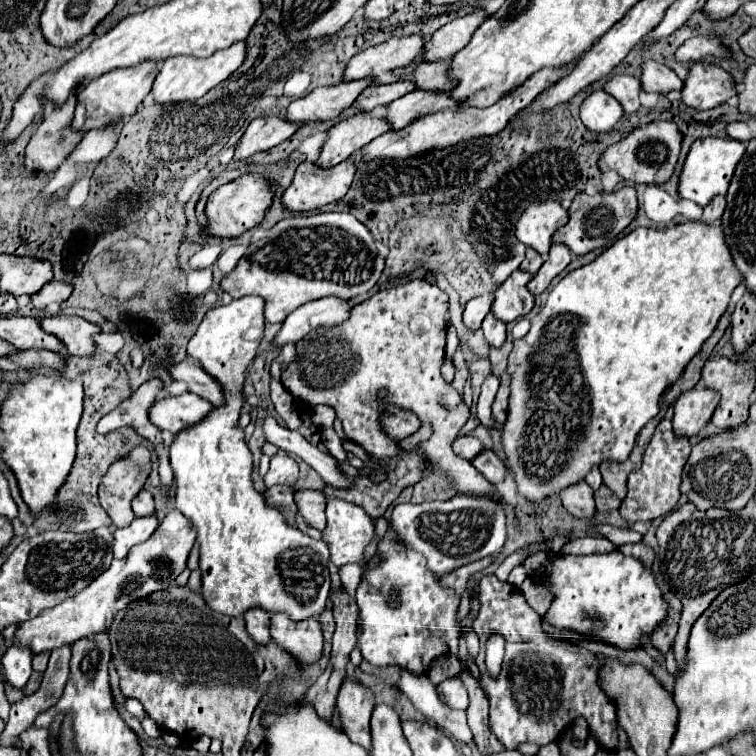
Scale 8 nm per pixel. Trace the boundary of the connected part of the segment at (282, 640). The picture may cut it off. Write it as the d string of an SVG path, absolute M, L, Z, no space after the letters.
M283 613L271 615L271 639L281 649L291 653L299 663L317 663L323 655L323 633L321 633L321 625L317 619L307 619L307 621L295 623Z

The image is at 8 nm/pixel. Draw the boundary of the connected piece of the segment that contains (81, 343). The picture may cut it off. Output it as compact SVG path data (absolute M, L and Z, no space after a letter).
M77 315L67 317L45 317L41 319L41 325L47 333L57 335L63 339L69 355L79 355L79 357L91 357L95 353L95 341L93 337L101 333L101 327L95 323L89 323Z

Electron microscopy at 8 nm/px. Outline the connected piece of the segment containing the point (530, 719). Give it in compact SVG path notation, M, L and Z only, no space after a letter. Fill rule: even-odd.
M485 575L477 597L481 601L481 611L473 621L473 631L479 635L481 649L475 663L481 673L481 687L489 695L491 731L505 749L515 749L523 741L537 745L557 741L561 731L569 727L575 717L583 715L599 745L613 751L617 745L615 705L597 685L597 659L587 649L543 631L541 615L529 607L523 593L511 583L499 581L495 575ZM489 631L503 633L507 641L503 671L497 679L487 675L483 663L483 645L489 639Z

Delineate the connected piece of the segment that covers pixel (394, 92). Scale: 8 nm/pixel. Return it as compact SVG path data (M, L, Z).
M397 81L391 85L379 85L379 87L367 87L357 101L353 103L353 107L357 107L361 113L369 113L375 107L383 107L399 97L403 97L405 93L413 91L415 85L411 85L411 81Z

